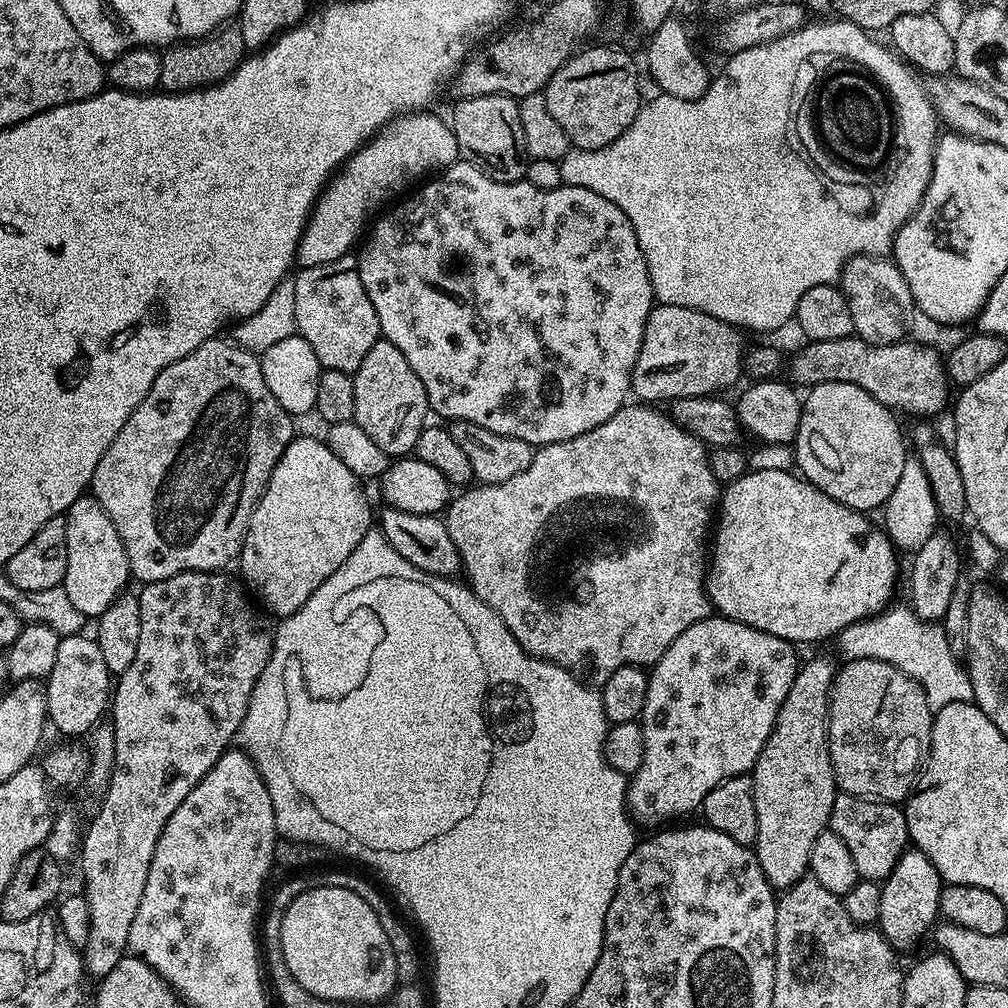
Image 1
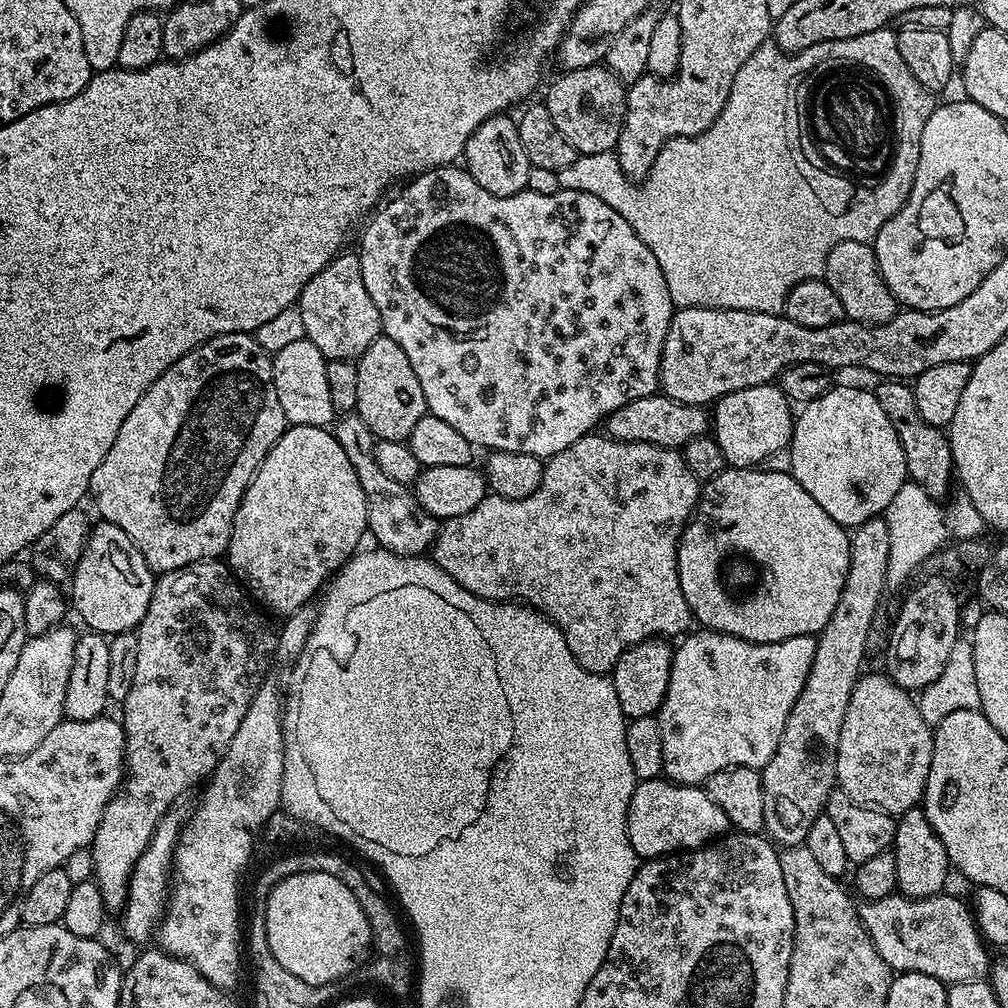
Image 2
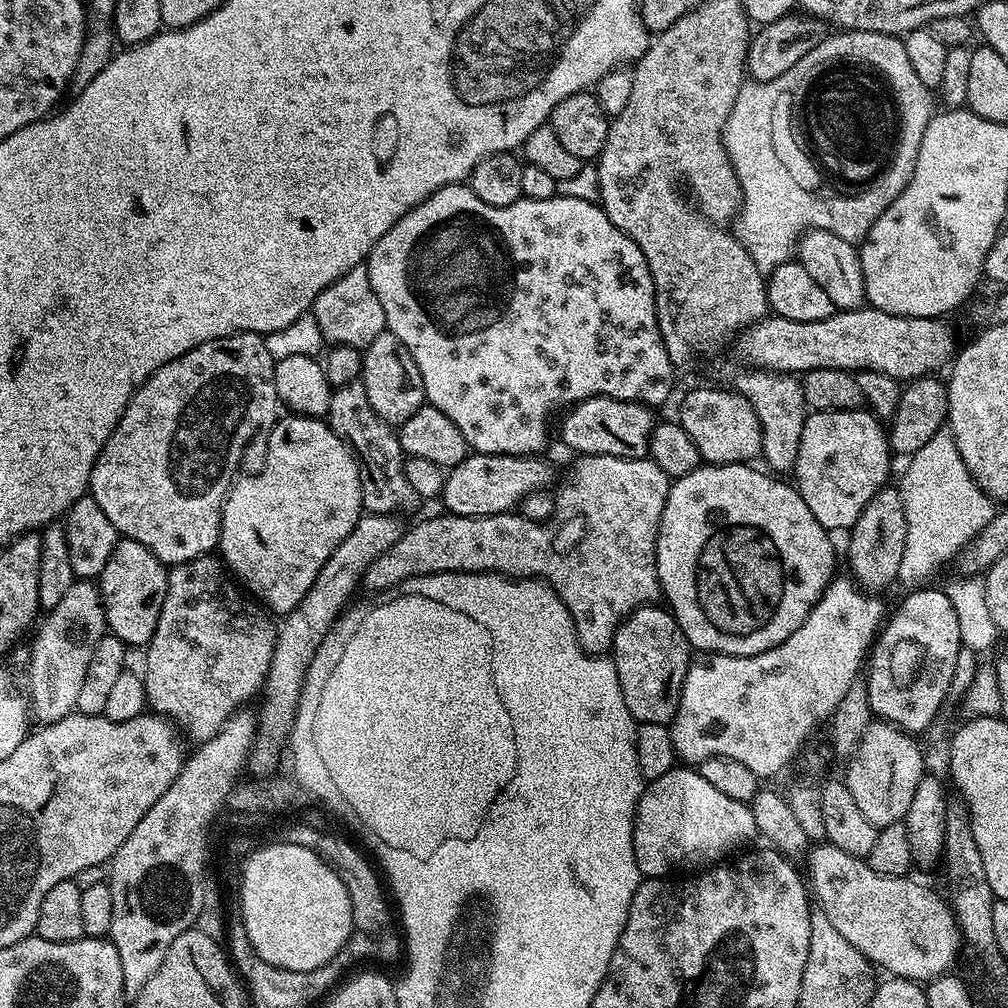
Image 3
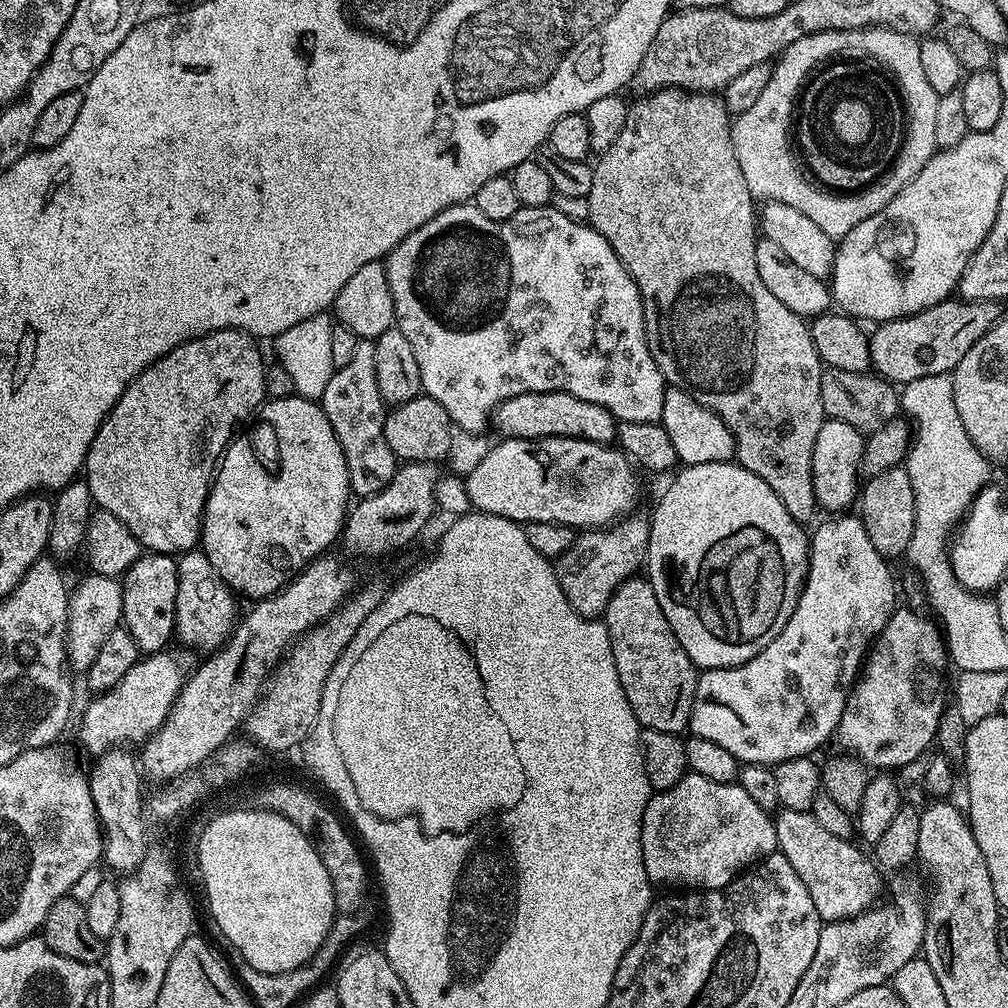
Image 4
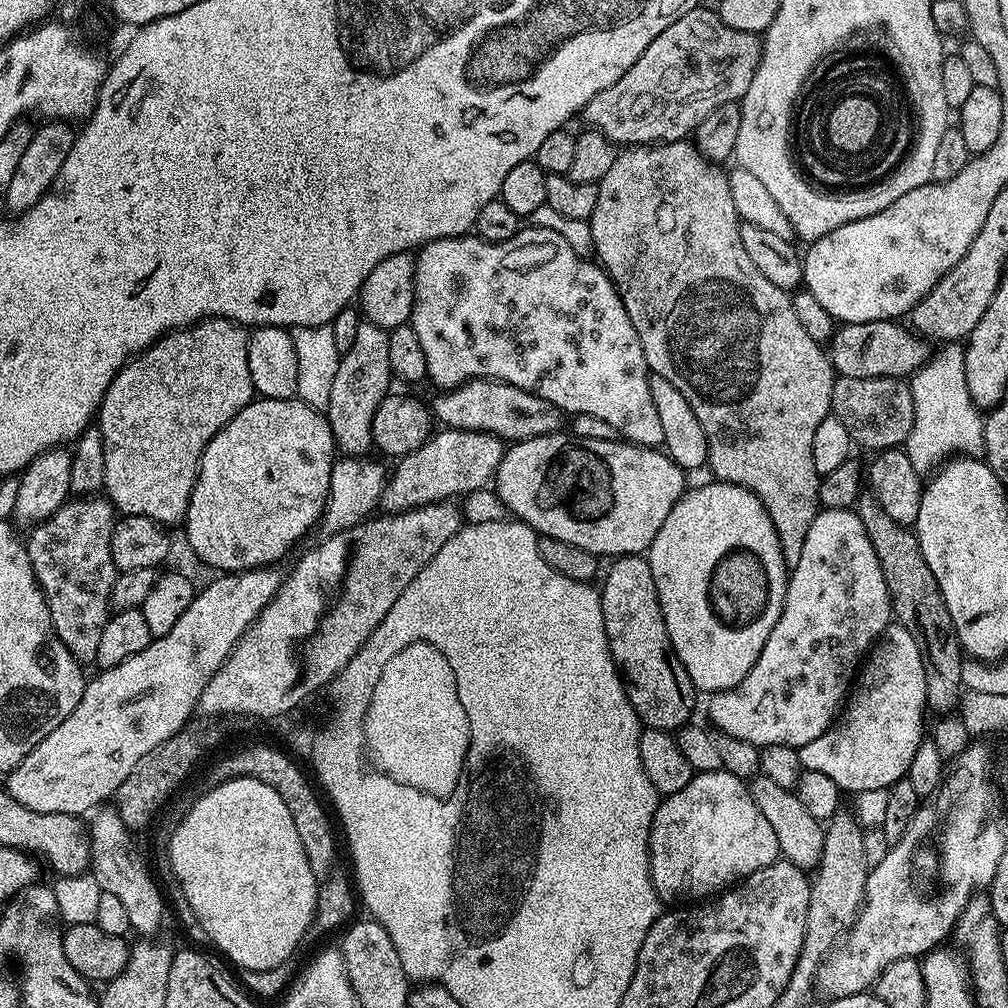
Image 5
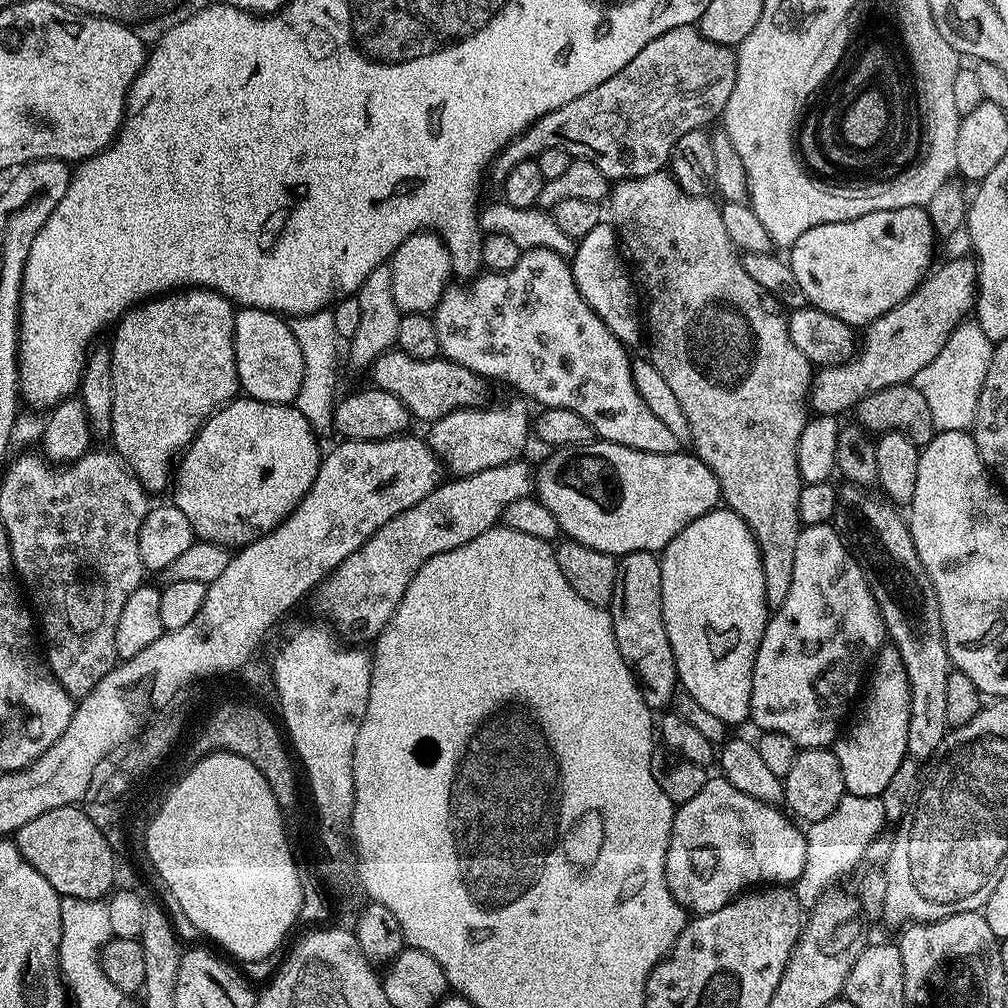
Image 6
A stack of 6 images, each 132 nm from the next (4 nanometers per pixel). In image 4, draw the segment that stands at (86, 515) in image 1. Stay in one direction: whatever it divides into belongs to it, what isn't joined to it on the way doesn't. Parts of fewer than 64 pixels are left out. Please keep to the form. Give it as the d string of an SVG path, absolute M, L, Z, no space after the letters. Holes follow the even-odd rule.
M145 551L122 577L122 624L134 638L141 653L163 652L176 629L178 570L176 560L167 552Z

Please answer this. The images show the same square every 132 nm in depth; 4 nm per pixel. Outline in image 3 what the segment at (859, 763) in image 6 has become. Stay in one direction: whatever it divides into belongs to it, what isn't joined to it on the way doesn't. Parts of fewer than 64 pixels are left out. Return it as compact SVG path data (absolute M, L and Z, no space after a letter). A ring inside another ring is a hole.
M928 587L912 590L916 592L910 593L897 606L896 613L887 617L866 664L868 702L873 717L909 734L921 734L935 722L962 653L958 614L954 614L947 591L943 587Z

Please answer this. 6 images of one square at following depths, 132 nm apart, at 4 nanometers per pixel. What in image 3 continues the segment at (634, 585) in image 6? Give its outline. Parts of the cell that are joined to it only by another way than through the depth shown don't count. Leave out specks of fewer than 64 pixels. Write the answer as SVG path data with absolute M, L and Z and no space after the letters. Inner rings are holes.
M659 603L644 604L631 612L614 634L610 659L616 663L626 710L630 710L637 725L671 725L682 698L688 667L694 659L694 649L667 607Z

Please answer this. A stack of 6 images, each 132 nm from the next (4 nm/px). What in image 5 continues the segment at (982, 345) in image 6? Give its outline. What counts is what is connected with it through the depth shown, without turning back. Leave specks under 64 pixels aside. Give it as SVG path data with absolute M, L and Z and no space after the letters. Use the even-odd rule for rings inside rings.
M956 342L945 343L941 348L944 349L941 352L939 349L927 364L910 377L914 394L914 426L908 435L906 451L910 462L914 462L914 470L918 470L921 474L939 469L945 461L957 454L964 458L980 458L984 454L984 416L970 398L970 386L966 386L964 348Z

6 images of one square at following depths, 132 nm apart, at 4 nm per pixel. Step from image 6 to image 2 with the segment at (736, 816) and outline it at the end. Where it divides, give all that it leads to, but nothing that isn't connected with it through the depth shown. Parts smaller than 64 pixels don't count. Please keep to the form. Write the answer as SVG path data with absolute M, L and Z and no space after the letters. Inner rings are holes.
M667 778L641 780L636 785L628 807L628 837L634 854L641 861L681 850L703 848L705 844L725 835L730 825L726 814L714 803L714 798L694 784L674 784Z

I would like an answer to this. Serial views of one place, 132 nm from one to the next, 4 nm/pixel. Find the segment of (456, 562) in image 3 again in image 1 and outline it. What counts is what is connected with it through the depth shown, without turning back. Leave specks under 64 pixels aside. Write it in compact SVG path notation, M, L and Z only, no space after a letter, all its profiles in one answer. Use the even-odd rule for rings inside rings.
M644 402L625 403L623 408L615 412L606 422L602 422L602 426L594 426L594 430L590 430L586 434L578 434L578 438L570 438L566 442L554 442L553 444L537 447L532 453L530 466L526 466L526 470L522 470L522 474L516 474L514 478L510 478L501 484L480 484L475 486L476 488L469 487L464 490L469 490L469 492L464 492L461 496L459 493L446 509L446 523L450 530L450 538L454 538L454 546L458 546L463 575L465 577L468 575L468 580L466 579L467 587L472 589L472 592L479 600L486 602L486 606L490 606L490 610L494 610L498 614L498 618L502 618L502 622L506 622L510 634L514 634L516 641L531 656L537 656L540 660L548 660L552 664L562 666L568 672L571 672L573 676L580 677L581 680L592 686L602 686L608 681L610 674L614 674L614 670L618 670L627 664L637 666L655 664L656 661L662 658L662 654L666 654L670 642L674 642L674 638L678 638L678 634L682 634L682 630L690 630L690 626L694 626L694 622L705 620L710 615L710 601L706 587L706 537L709 535L710 525L714 520L714 509L717 507L722 495L722 488L711 472L709 449L697 436L690 434L678 421L673 420L667 411L659 412L656 408L659 407L649 406Z

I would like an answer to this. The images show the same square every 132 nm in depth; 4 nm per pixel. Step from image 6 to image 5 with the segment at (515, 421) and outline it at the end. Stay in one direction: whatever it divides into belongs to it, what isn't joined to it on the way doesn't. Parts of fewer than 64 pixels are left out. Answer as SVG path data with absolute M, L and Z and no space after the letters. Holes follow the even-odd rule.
M461 428L433 431L429 440L418 446L418 450L395 461L396 469L393 472L391 469L387 477L379 507L388 514L409 512L412 508L460 498L479 488L487 488L493 483L505 447L505 441L491 432L467 432Z

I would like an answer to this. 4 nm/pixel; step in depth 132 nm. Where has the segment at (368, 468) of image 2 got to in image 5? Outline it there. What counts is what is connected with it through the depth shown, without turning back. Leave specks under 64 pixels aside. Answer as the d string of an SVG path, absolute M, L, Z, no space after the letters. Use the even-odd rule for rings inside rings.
M361 322L350 350L343 353L338 362L338 374L334 374L326 415L336 447L343 455L367 457L371 453L368 451L373 451L372 419L385 396L389 395L388 383L394 380L388 333L387 328Z

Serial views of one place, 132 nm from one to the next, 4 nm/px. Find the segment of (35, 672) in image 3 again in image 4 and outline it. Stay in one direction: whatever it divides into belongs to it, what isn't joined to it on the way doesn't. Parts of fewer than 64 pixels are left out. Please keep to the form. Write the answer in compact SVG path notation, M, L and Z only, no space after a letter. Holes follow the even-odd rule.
M88 574L77 588L71 589L68 598L68 630L66 633L66 660L80 674L87 673L89 666L98 658L98 649L110 634L110 630L122 624L121 581L115 576Z

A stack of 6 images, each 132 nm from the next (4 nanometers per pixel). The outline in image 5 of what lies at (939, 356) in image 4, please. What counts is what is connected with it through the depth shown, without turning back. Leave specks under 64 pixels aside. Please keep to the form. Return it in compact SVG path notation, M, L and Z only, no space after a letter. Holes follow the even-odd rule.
M875 320L874 322L858 322L857 324L845 324L841 323L839 327L833 331L832 338L830 341L830 359L832 362L833 369L841 376L849 376L850 378L882 378L883 376L894 376L897 378L908 378L911 377L912 373L924 364L927 364L930 357L933 355L934 348L929 341L925 340L923 336L917 334L911 327L905 326L903 323L897 322L896 320Z

